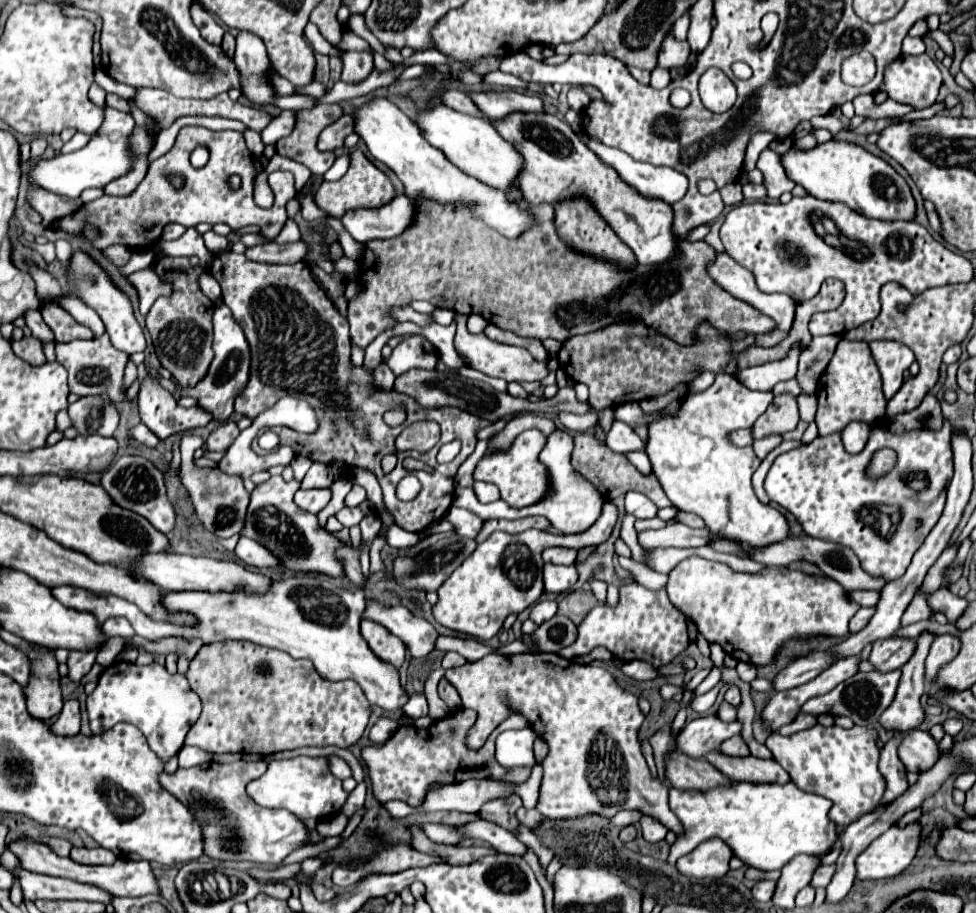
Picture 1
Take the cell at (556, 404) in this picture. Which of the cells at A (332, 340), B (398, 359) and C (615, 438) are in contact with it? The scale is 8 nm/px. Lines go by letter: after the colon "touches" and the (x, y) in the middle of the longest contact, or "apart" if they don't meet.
A: touches (441, 406)
B: touches (417, 368)
C: apart

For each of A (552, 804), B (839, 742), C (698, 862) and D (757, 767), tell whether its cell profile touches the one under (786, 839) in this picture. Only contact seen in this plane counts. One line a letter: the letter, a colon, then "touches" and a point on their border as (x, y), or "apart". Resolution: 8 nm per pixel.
A: touches (674, 813)
B: touches (819, 795)
C: touches (702, 844)
D: touches (762, 783)

